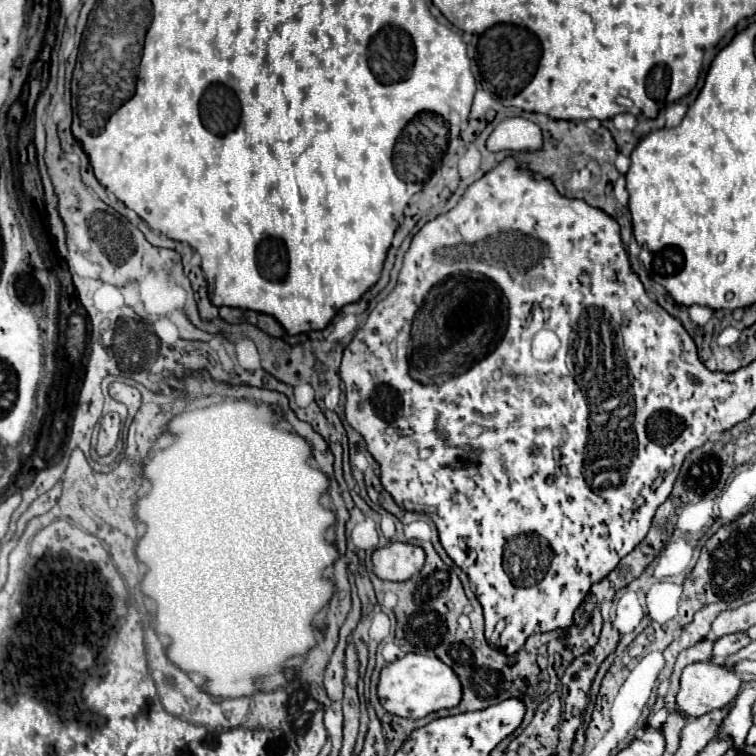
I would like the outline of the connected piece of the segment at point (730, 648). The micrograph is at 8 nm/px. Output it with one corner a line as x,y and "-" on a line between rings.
733,633
733,635
719,637
719,639
713,643
713,657
711,657
711,661
723,663
725,657
737,653
737,651
743,649
749,641
751,641
751,639
747,637
747,633

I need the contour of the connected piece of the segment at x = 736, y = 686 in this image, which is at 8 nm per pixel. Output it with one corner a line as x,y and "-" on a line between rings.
709,661
693,663
683,669
681,689
677,693
677,707
685,717
701,717
713,709
729,707
733,699
739,695
739,689
741,689
741,679
723,665
713,665

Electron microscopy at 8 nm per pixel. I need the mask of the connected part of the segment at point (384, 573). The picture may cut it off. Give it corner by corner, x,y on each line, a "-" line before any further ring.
389,543
373,551
373,573
387,581
407,581
425,563
425,551
411,543

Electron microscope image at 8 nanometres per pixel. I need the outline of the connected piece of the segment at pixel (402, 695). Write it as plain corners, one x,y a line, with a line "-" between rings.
407,653
403,657
395,659
393,663
387,663
381,669
377,693
379,693
381,705
389,713
399,715
399,717
407,717
407,719
421,719
427,713
459,705
459,701
461,701
461,683
455,677
453,669
447,667
435,655

